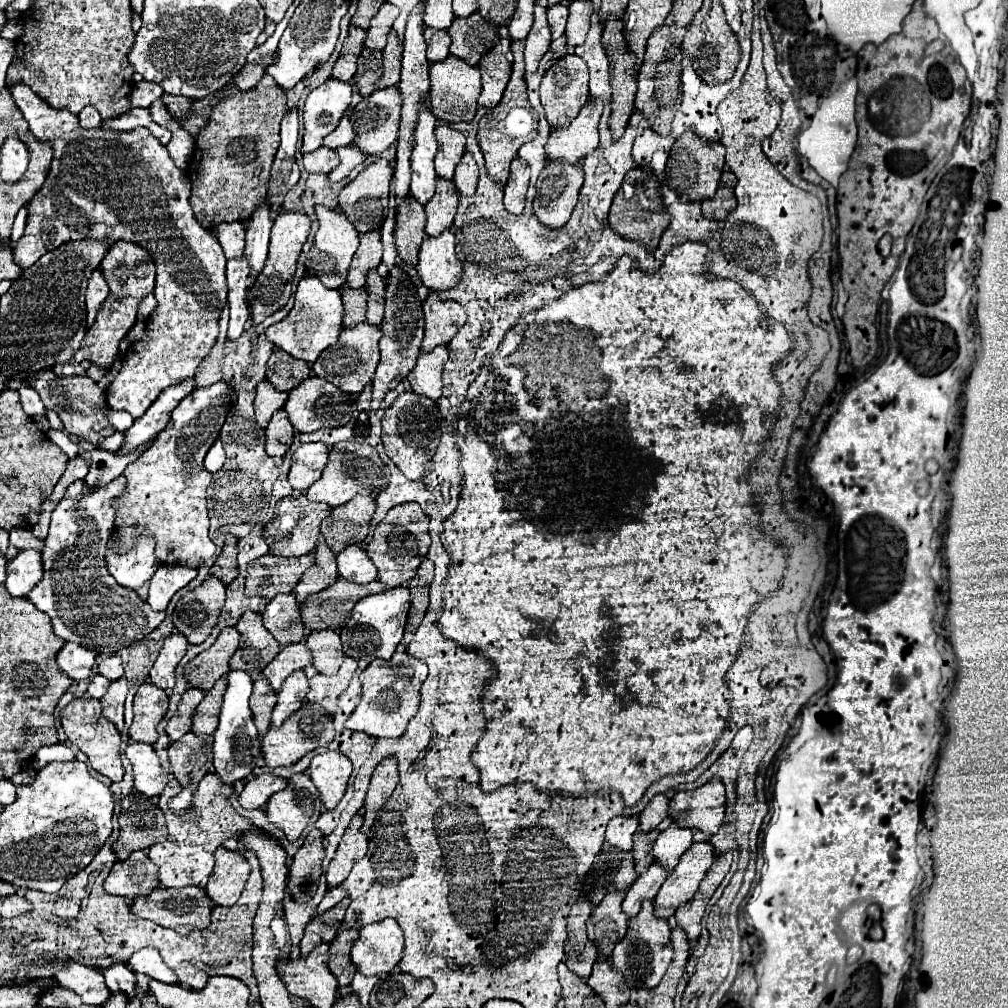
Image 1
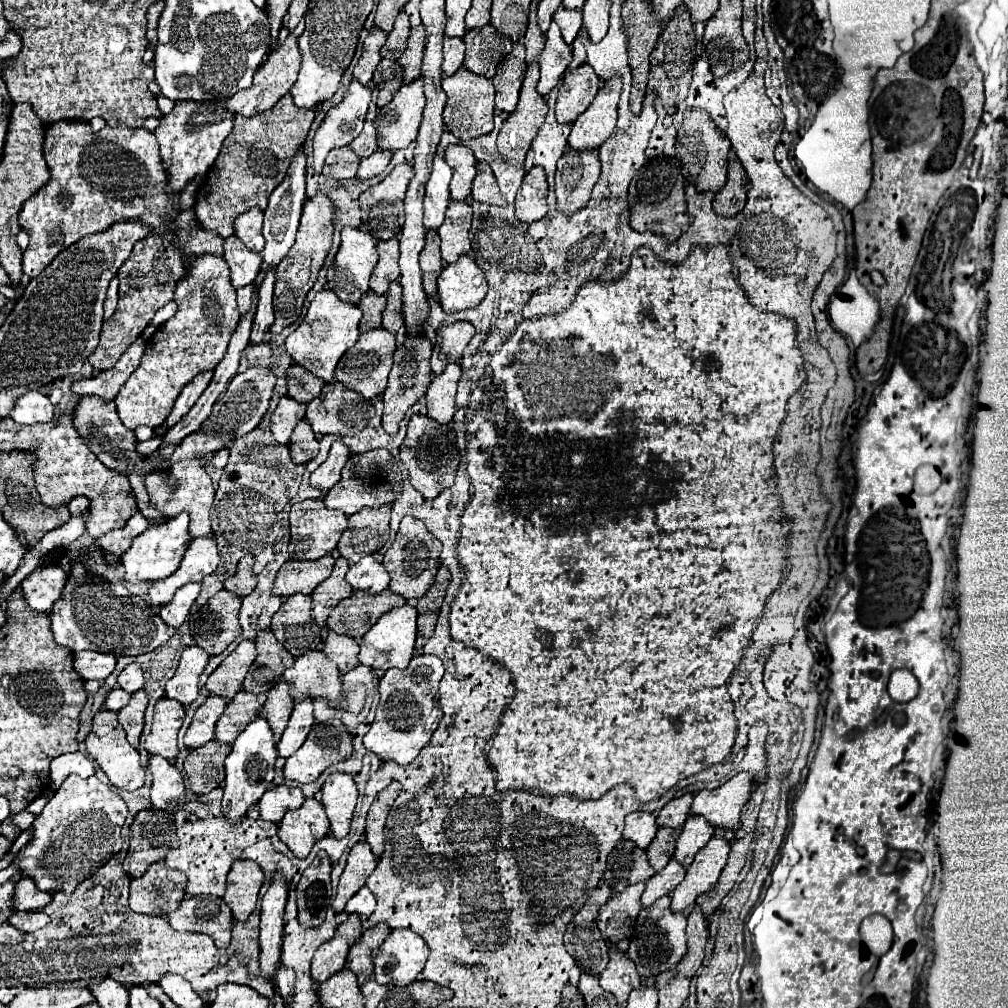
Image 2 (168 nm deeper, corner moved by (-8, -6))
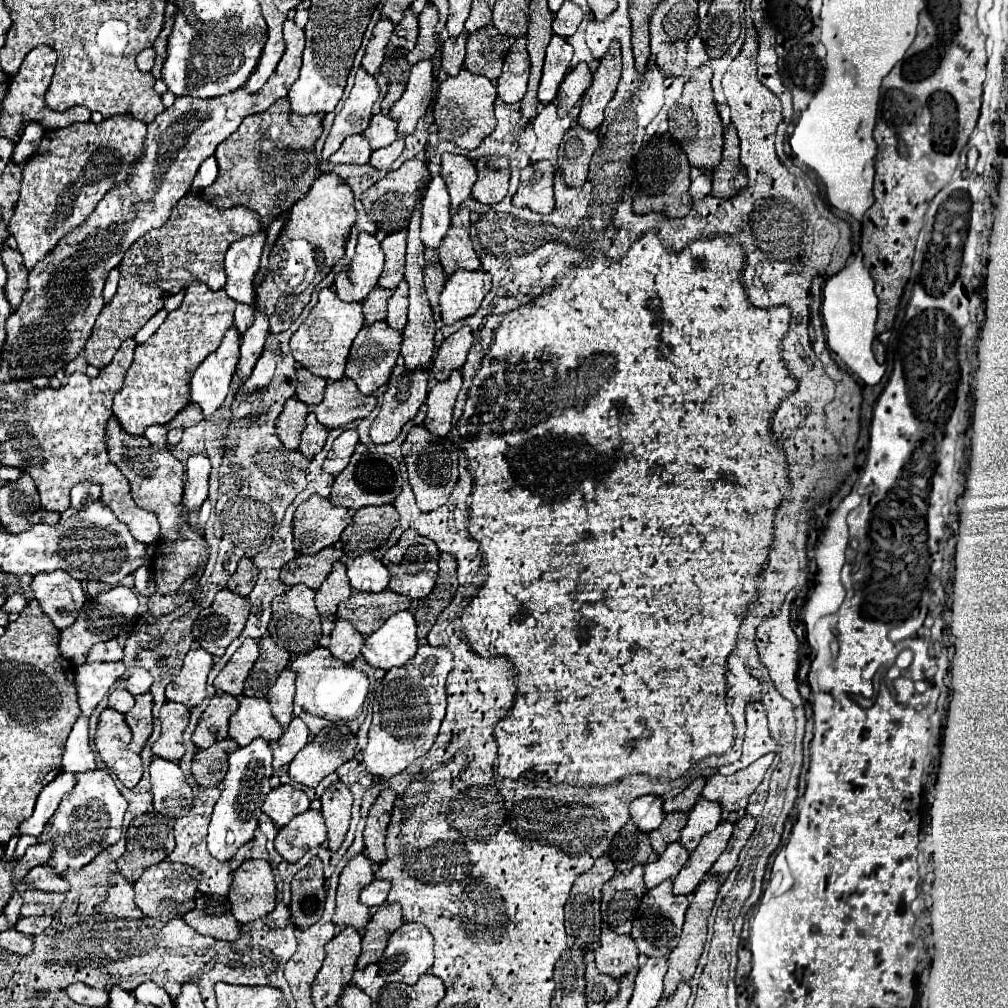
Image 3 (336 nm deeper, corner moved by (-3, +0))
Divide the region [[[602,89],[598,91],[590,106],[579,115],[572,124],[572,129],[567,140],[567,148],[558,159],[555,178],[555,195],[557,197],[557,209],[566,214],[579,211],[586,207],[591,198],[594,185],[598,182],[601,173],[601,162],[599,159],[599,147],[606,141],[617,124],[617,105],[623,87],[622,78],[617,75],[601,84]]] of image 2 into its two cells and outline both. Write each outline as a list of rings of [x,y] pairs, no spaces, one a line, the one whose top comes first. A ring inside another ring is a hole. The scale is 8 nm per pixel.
[[[617,75],[601,84],[602,89],[598,91],[590,106],[579,115],[578,119],[572,124],[572,129],[567,140],[567,146],[574,148],[575,151],[582,151],[585,149],[599,150],[602,142],[606,141],[612,131],[614,131],[617,124],[617,105],[621,96],[623,87],[622,78]]]
[[[567,147],[564,154],[558,159],[555,178],[555,195],[557,197],[557,209],[566,214],[579,211],[586,207],[591,198],[594,185],[598,182],[601,173],[601,162],[599,150],[585,149],[575,151],[574,148]]]

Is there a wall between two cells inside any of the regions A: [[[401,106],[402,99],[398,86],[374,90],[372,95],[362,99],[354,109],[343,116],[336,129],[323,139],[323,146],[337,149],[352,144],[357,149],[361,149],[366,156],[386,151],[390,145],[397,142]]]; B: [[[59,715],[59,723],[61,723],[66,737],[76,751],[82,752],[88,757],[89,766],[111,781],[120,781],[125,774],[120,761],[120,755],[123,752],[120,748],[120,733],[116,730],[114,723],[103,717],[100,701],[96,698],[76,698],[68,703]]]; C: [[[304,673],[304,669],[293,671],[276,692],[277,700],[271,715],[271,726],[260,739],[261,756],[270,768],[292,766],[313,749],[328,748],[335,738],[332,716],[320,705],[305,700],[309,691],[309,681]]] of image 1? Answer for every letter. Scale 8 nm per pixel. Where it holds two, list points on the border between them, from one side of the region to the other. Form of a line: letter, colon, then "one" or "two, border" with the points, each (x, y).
A: two, border (347, 114), (354, 131), (352, 143)
B: one
C: two, border (305, 701), (278, 726), (271, 726)

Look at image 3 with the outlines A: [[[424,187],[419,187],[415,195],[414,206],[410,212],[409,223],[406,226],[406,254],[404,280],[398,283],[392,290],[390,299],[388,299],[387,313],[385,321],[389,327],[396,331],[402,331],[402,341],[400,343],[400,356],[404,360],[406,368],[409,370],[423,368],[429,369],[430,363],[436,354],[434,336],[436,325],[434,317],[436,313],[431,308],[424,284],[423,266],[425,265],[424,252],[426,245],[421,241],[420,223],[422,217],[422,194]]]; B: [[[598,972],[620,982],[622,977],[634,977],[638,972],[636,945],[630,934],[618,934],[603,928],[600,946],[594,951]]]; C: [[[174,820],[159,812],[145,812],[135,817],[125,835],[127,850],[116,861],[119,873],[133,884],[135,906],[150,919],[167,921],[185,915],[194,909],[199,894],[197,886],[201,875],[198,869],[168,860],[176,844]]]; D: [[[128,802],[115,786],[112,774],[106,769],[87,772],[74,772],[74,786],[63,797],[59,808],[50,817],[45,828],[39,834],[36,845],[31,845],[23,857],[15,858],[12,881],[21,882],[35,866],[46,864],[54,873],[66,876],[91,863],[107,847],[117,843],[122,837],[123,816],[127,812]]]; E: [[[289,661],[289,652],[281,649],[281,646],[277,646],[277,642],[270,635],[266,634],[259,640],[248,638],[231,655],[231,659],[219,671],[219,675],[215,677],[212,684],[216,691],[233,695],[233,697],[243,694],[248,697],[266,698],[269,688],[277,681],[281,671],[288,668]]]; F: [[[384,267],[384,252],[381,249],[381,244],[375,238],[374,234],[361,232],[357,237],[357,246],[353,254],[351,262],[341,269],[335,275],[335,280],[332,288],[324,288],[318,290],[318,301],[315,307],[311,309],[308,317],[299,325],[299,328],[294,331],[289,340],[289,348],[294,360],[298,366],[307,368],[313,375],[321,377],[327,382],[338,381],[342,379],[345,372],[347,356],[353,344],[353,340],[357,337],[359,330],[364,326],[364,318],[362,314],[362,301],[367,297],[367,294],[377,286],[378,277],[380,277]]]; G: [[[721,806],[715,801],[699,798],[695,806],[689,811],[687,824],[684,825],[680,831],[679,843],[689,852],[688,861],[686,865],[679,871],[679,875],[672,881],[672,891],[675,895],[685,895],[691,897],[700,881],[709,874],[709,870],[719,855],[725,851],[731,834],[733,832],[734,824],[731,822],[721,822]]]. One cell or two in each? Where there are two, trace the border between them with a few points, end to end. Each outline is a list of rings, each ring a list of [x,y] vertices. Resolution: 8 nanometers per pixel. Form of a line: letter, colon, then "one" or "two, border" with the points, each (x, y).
A: two, border (404, 280), (407, 284), (407, 314), (402, 330)
B: one
C: two, border (167, 860), (164, 859), (151, 864), (133, 884)
D: two, border (38, 842), (48, 844), (51, 848), (46, 863)
E: two, border (258, 640), (258, 655), (243, 681), (242, 693)
F: two, border (333, 287), (343, 300), (361, 302)
G: two, border (720, 822), (698, 841), (690, 854)

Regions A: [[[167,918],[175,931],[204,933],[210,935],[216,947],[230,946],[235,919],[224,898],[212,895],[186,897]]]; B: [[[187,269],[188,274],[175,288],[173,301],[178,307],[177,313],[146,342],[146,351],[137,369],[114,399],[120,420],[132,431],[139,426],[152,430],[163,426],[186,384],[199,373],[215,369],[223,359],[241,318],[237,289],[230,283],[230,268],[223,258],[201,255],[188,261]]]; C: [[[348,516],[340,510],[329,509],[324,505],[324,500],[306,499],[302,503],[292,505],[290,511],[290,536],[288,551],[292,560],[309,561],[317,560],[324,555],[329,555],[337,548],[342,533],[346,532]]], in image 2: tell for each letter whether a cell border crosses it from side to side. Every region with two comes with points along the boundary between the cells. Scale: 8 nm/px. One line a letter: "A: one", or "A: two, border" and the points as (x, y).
A: one
B: one
C: one

